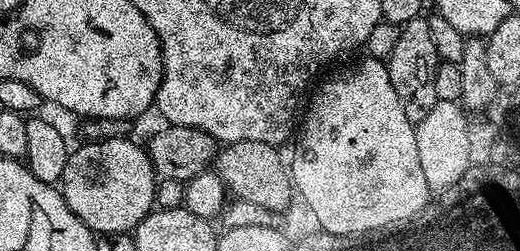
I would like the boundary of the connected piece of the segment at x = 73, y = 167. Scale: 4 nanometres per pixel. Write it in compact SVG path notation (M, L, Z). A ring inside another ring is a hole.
M133 137L113 138L103 142L83 141L82 146L75 145L68 156L68 164L64 164L64 176L60 183L62 199L72 208L74 215L95 235L130 234L148 216L154 205L154 188L156 175L154 165L145 145L137 146Z

